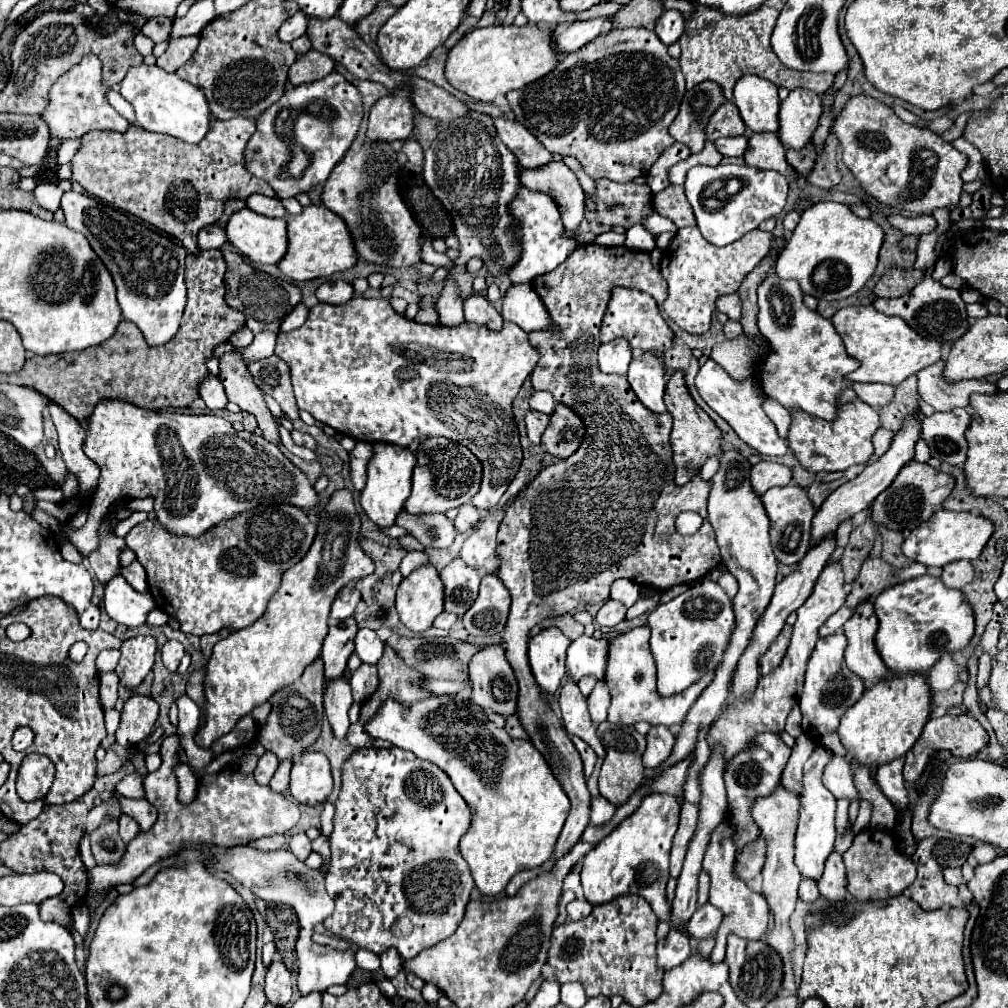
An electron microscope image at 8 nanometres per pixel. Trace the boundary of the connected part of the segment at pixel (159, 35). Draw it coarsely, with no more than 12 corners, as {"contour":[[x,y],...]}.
{"contour":[[154,17],[142,33],[154,43],[168,39],[172,19]]}

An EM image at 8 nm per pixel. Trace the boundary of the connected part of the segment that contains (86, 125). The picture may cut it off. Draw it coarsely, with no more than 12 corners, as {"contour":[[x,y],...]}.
{"contour":[[86,55],[50,89],[52,139],[126,131],[106,101],[102,63]]}

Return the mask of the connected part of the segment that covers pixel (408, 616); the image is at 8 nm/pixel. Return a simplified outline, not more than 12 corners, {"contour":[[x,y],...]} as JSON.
{"contour":[[432,563],[402,579],[400,621],[414,633],[444,611],[444,585]]}

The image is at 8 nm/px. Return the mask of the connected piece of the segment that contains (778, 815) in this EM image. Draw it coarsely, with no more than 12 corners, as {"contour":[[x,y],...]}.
{"contour":[[782,783],[752,817],[766,835],[762,895],[776,921],[768,943],[796,989],[788,917],[802,875],[794,865],[800,797]]}

